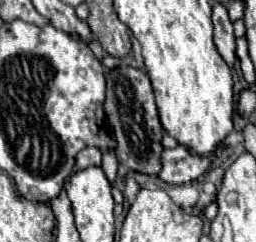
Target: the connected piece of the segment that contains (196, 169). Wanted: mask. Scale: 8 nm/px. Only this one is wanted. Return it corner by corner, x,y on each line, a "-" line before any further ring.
176,146
172,150
166,148
160,156
162,170
158,172
158,178
166,184
186,184
202,176
212,160
214,158
202,158
190,154
184,146

